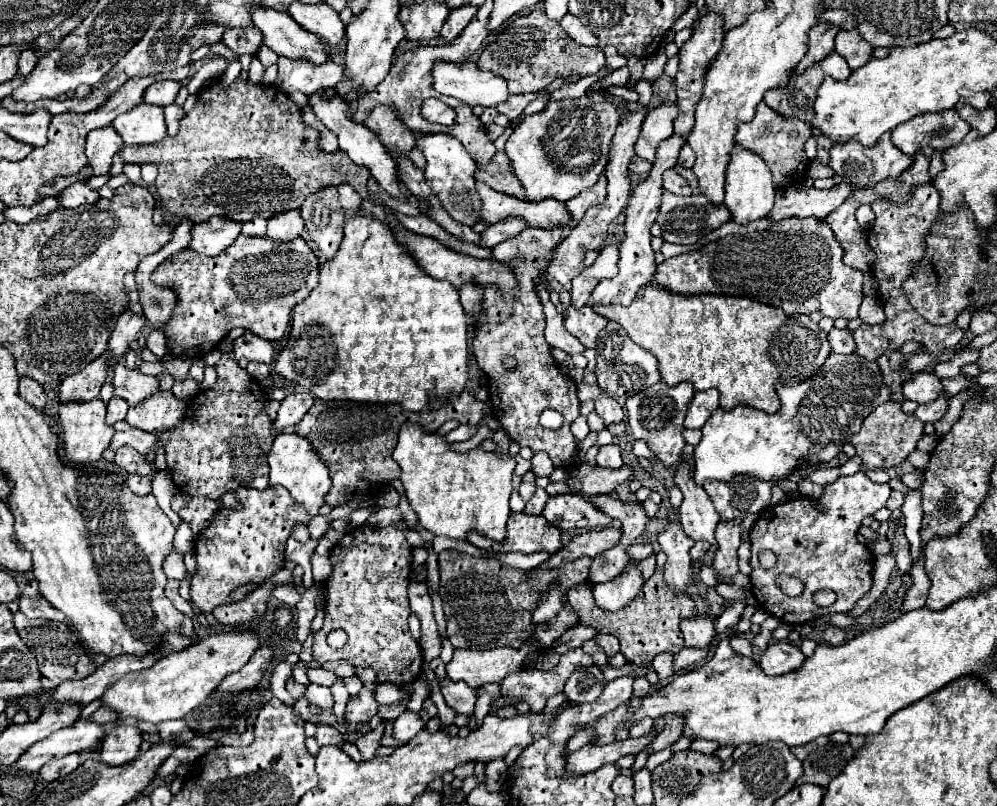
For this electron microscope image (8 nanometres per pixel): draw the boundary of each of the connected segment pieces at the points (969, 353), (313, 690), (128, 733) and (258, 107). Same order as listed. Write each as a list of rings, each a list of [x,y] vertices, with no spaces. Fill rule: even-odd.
[[[961,350],[957,352],[953,358],[949,358],[947,362],[939,362],[933,366],[933,374],[937,378],[955,378],[961,374],[961,366],[967,362],[975,362],[979,358],[977,350]]]
[[[309,682],[305,686],[305,698],[315,704],[315,706],[321,706],[321,708],[331,708],[333,706],[333,696],[329,692],[329,688],[325,686],[319,686],[319,684],[313,684]]]
[[[115,728],[105,736],[99,758],[109,766],[123,766],[137,758],[141,742],[143,738],[139,728]]]
[[[237,78],[227,90],[223,90],[221,82],[213,80],[213,84],[205,86],[197,98],[197,106],[181,118],[177,136],[165,136],[165,140],[159,144],[149,146],[125,146],[117,154],[121,162],[149,162],[159,168],[159,176],[155,180],[157,194],[162,205],[172,214],[181,215],[181,218],[191,220],[193,224],[205,222],[213,216],[235,222],[247,222],[257,216],[273,218],[277,214],[301,208],[307,196],[317,194],[327,186],[337,188],[341,184],[359,188],[359,196],[363,200],[371,198],[367,190],[367,180],[371,176],[369,170],[353,164],[353,160],[349,160],[349,156],[341,150],[331,154],[323,152],[317,144],[319,132],[301,122],[301,108],[289,96],[285,96],[285,92],[281,94],[277,86],[249,84],[247,80],[243,82]]]

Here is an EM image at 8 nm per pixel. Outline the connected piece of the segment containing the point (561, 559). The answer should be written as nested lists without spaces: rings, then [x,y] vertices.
[[[603,528],[603,530],[591,530],[591,532],[583,532],[579,536],[575,536],[565,548],[561,548],[561,552],[553,554],[547,562],[539,564],[537,568],[561,568],[581,556],[589,556],[595,558],[597,554],[613,548],[621,538],[621,530],[619,528]]]

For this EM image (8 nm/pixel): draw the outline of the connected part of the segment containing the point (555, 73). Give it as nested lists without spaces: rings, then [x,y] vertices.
[[[539,6],[529,14],[515,16],[509,26],[497,32],[493,42],[489,42],[481,52],[477,66],[505,78],[509,82],[511,94],[527,94],[545,88],[555,78],[585,78],[597,74],[601,68],[605,68],[605,54],[595,46],[591,48],[575,42],[563,32],[559,22],[549,20],[545,16],[545,10]]]

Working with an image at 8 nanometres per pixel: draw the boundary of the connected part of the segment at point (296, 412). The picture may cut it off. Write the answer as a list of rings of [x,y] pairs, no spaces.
[[[309,392],[303,394],[287,394],[285,400],[281,402],[281,408],[277,412],[277,420],[275,420],[275,428],[285,428],[285,426],[295,426],[301,416],[313,406],[315,398]]]

